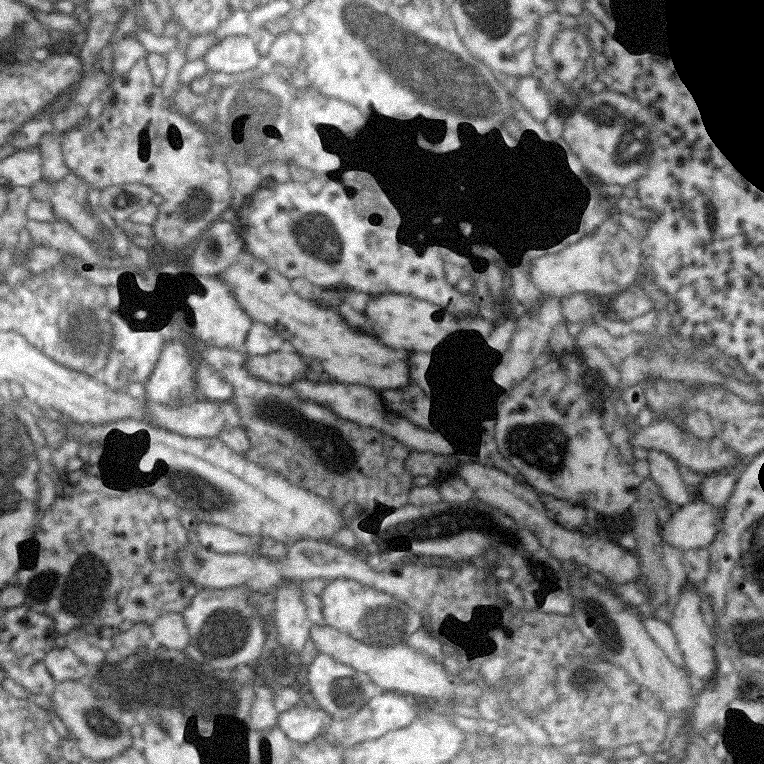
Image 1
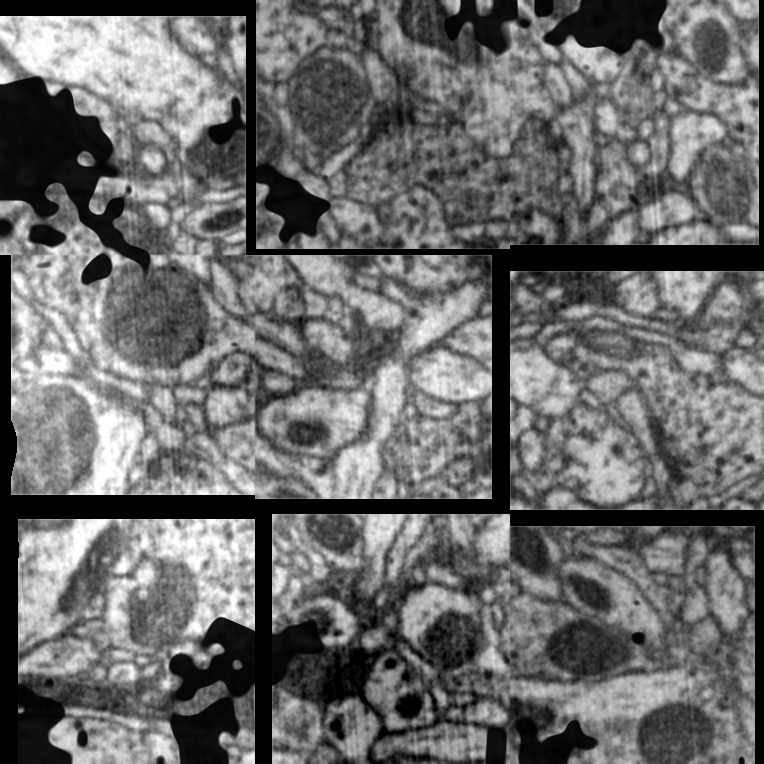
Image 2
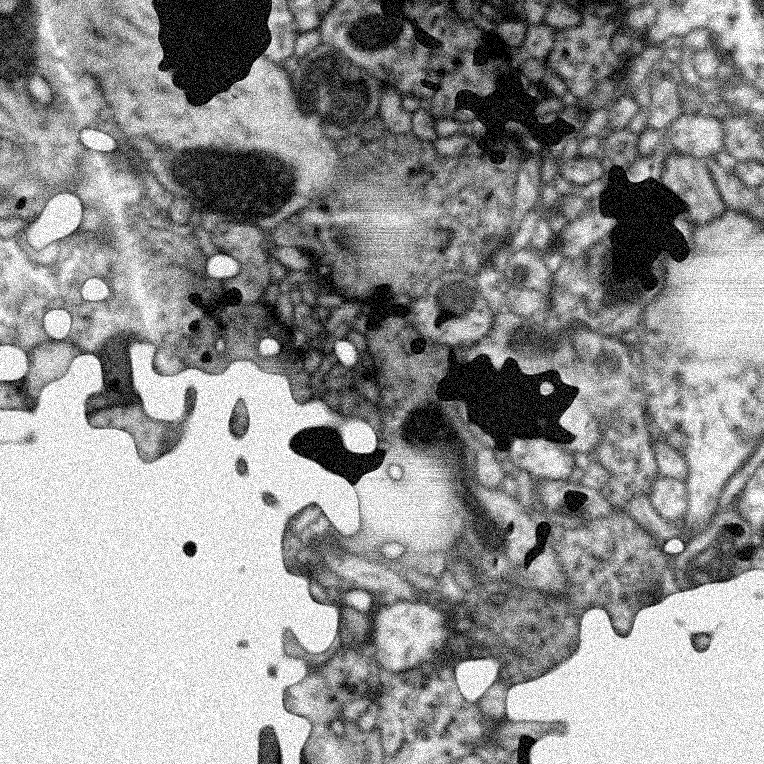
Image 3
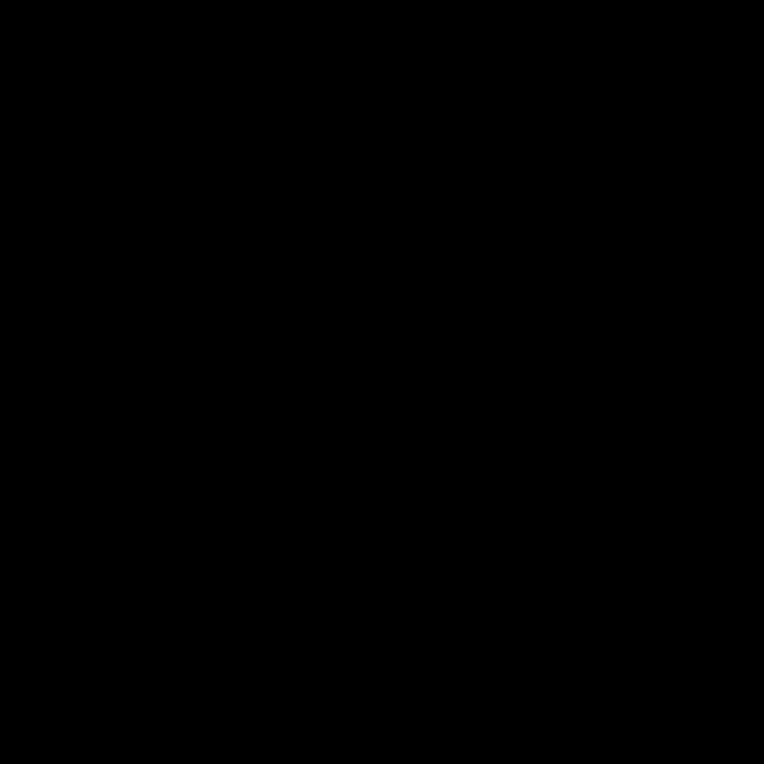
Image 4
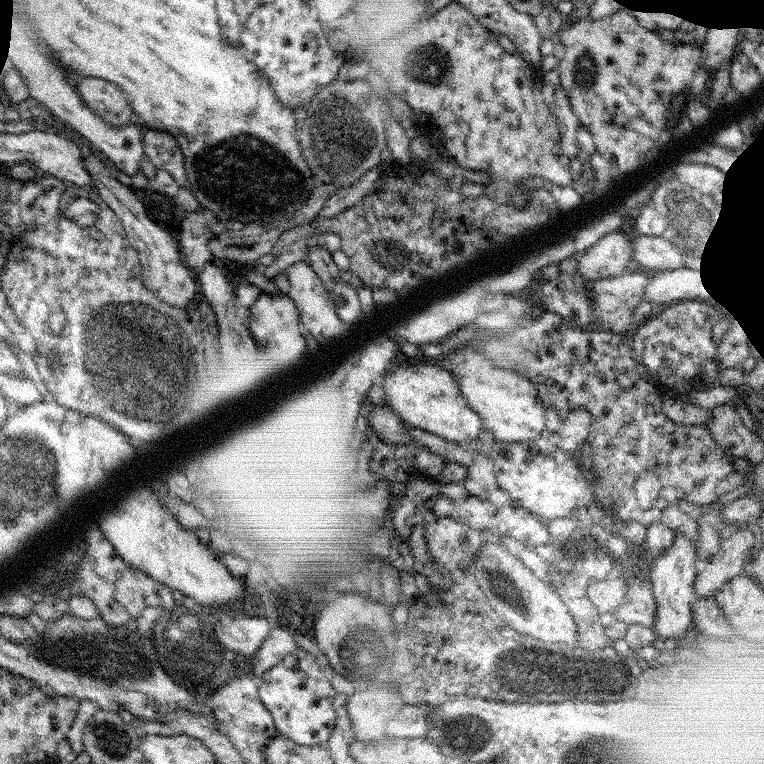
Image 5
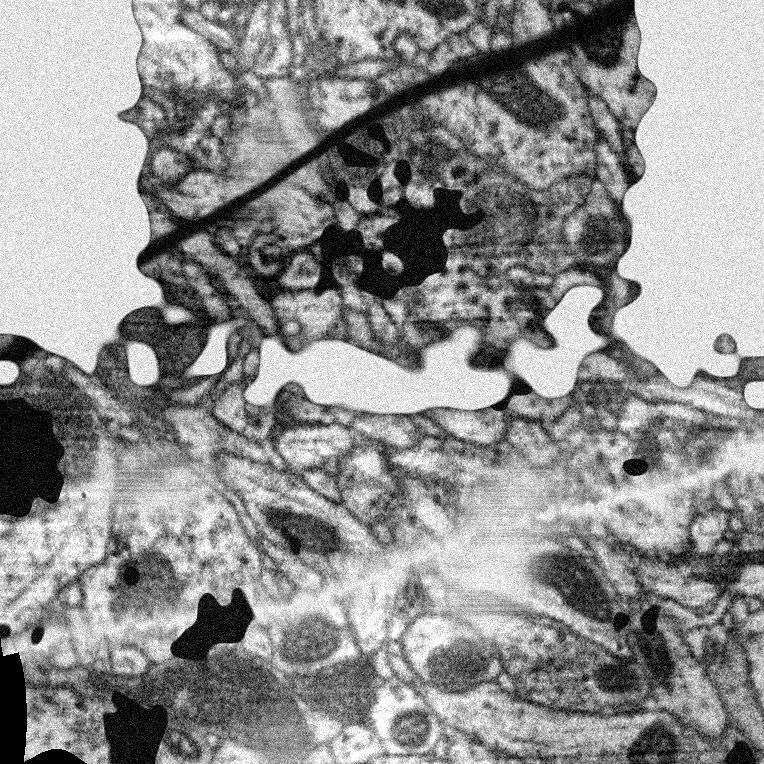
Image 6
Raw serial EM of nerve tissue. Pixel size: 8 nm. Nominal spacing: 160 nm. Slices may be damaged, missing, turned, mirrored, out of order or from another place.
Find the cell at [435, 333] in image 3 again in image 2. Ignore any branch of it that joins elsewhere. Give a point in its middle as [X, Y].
[320, 273]

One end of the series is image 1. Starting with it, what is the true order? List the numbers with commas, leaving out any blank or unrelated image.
1, 6, 2, 5, 3

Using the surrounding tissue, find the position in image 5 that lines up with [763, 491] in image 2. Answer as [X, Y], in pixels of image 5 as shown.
[705, 532]

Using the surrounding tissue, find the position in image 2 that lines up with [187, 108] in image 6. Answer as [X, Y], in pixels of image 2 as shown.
[123, 96]

